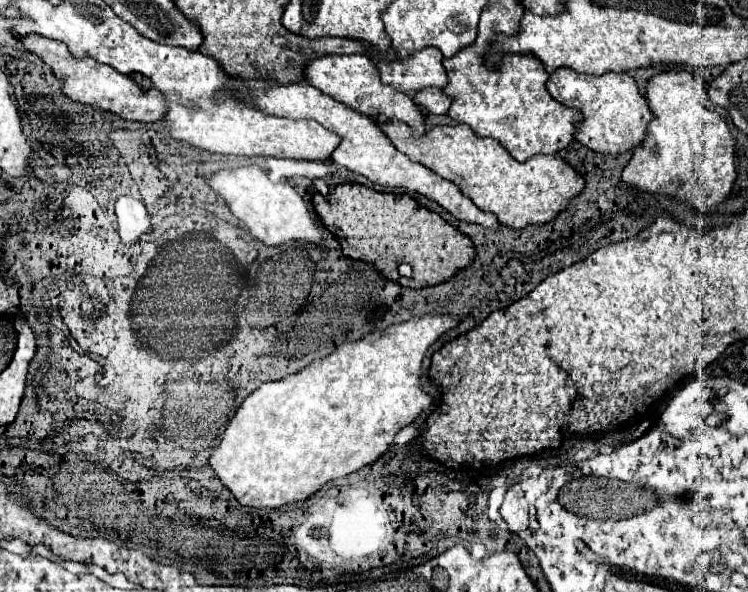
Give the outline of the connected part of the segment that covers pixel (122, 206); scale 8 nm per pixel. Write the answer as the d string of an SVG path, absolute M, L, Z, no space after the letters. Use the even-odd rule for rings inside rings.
M122 195L116 201L116 217L118 217L118 233L126 245L140 241L142 235L150 231L150 217L146 213L144 203L130 195Z

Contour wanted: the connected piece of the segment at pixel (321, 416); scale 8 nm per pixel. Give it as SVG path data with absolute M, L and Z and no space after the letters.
M430 313L400 325L390 325L386 331L340 345L334 353L326 355L324 359L316 359L300 373L294 373L282 381L262 383L242 401L236 415L230 419L220 445L210 455L210 467L240 505L276 509L308 499L328 481L342 479L364 465L374 463L382 453L388 451L394 435L432 405L432 397L426 395L418 385L422 359L426 349L454 325L456 319L452 315L438 313Z

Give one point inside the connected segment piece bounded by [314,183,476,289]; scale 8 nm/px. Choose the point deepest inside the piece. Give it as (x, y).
(382, 229)

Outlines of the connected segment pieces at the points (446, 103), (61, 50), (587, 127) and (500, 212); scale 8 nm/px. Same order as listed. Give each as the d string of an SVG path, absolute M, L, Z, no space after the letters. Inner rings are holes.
M434 87L414 93L412 99L414 99L416 105L428 109L428 111L434 113L434 115L442 115L442 113L446 113L446 109L450 107L450 99L448 99L446 95L442 95L440 89L434 89Z
M18 35L18 39L24 43L26 51L40 57L52 69L54 77L60 81L62 93L68 95L70 99L74 99L82 105L88 105L92 109L114 113L120 119L128 119L128 121L154 123L154 121L160 121L162 115L166 113L166 99L160 91L150 89L148 93L142 93L140 87L128 75L122 75L116 69L94 61L92 57L84 57L84 59L72 57L72 53L68 53L66 45L62 45L58 41L50 41L50 39L36 37L36 35Z
M560 67L556 73L552 73L546 87L556 101L582 111L584 121L578 125L578 133L574 137L584 147L602 155L620 155L636 149L646 139L652 111L638 93L636 81L626 73L610 71L601 76L582 75L567 67Z
M380 119L378 125L410 161L452 181L478 209L494 213L502 225L512 229L554 221L584 189L584 179L558 155L534 155L530 161L518 163L496 139L476 137L466 125L428 127L422 137L394 121L384 123Z

